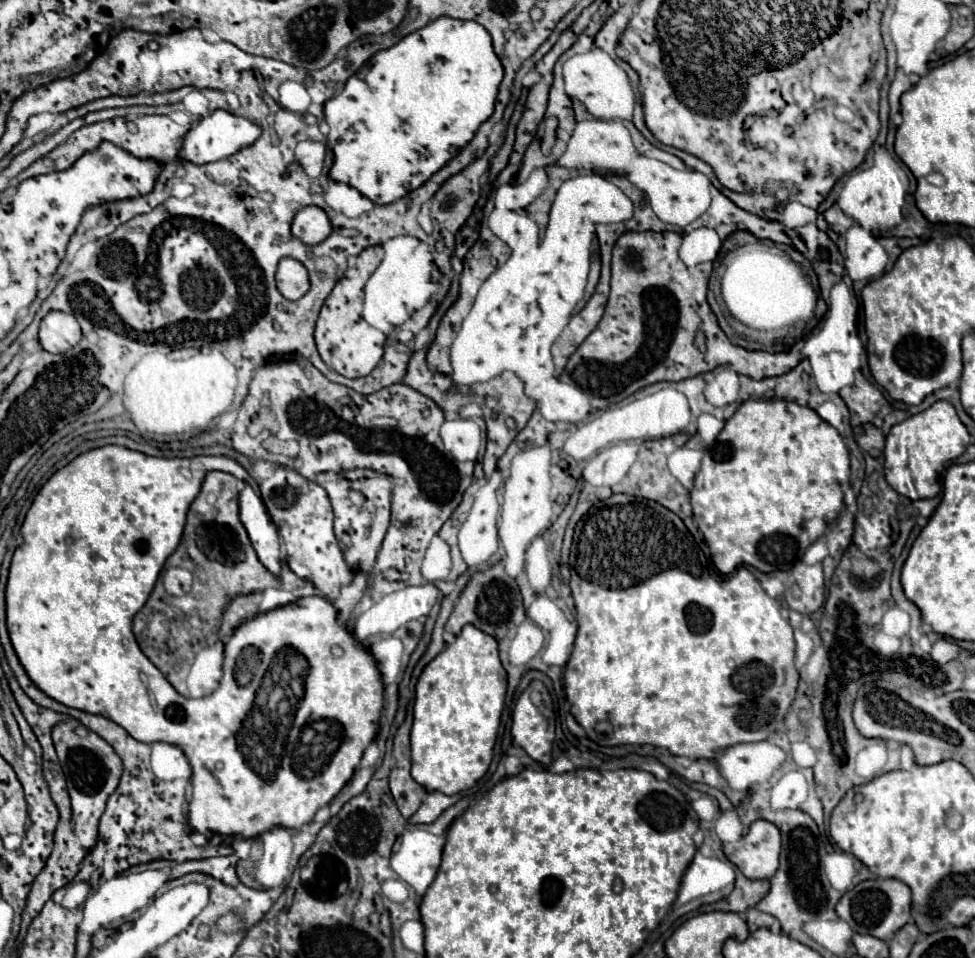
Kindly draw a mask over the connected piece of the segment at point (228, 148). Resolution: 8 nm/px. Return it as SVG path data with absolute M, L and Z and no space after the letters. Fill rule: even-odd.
M212 111L206 117L202 117L194 127L188 129L188 133L182 137L180 149L178 149L178 157L182 161L190 161L194 165L206 165L212 161L218 161L222 157L230 157L236 151L240 151L242 147L254 143L260 135L260 127L244 117L232 115L228 111Z

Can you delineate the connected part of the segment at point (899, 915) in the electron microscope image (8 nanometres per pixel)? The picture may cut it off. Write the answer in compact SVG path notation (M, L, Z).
M870 879L858 883L854 889L842 895L842 899L836 905L836 913L840 919L844 919L856 933L874 935L878 939L888 941L902 925L910 921L910 903L912 903L912 891L908 885L904 885L898 879Z

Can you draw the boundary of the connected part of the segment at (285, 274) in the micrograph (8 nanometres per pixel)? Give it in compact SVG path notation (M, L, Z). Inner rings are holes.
M282 259L276 271L276 287L286 299L290 301L300 299L308 291L306 267L296 259Z

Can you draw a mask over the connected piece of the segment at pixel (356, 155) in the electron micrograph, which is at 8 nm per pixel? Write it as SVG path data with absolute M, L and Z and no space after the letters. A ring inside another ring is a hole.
M440 17L412 35L406 35L396 45L378 51L346 81L342 93L324 103L324 117L330 127L326 141L334 153L330 179L358 189L376 205L402 199L428 181L472 141L478 127L494 111L502 75L504 69L492 49L492 37L476 21Z

